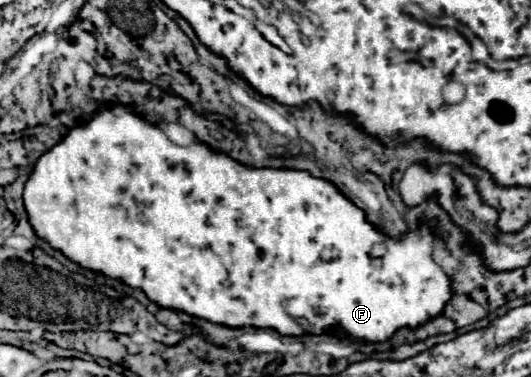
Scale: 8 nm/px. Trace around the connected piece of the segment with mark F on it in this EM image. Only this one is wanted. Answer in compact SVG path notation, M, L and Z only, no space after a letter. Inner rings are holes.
M103 106L93 118L75 126L57 146L53 146L41 160L37 160L23 192L25 210L29 214L29 222L37 236L47 240L53 248L61 250L67 258L77 262L83 268L101 272L109 278L119 278L125 284L139 288L147 294L149 300L161 304L161 308L183 310L191 316L205 318L223 326L255 326L255 328L273 328L283 336L299 336L305 332L323 334L331 332L337 336L351 336L359 340L383 342L393 336L397 328L409 326L415 328L425 320L441 314L441 308L447 304L451 290L447 274L433 262L433 222L427 222L415 232L401 236L399 240L385 238L377 232L369 222L365 222L363 210L351 204L333 184L321 178L313 178L307 172L297 170L271 170L271 168L247 168L225 154L207 152L207 146L201 142L193 142L191 146L175 146L157 126L145 122L139 114L133 112L131 106ZM387 242L385 258L371 258L369 250L373 244ZM299 318L307 320L307 326L299 322Z

